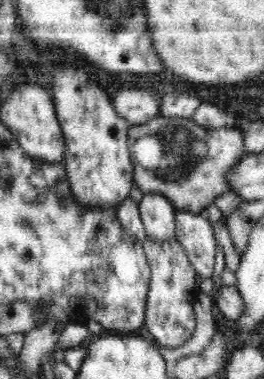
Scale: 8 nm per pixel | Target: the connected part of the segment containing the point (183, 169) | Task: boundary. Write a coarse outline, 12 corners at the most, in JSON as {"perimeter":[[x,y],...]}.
{"perimeter":[[162,114],[128,130],[133,185],[201,214],[248,151]]}

